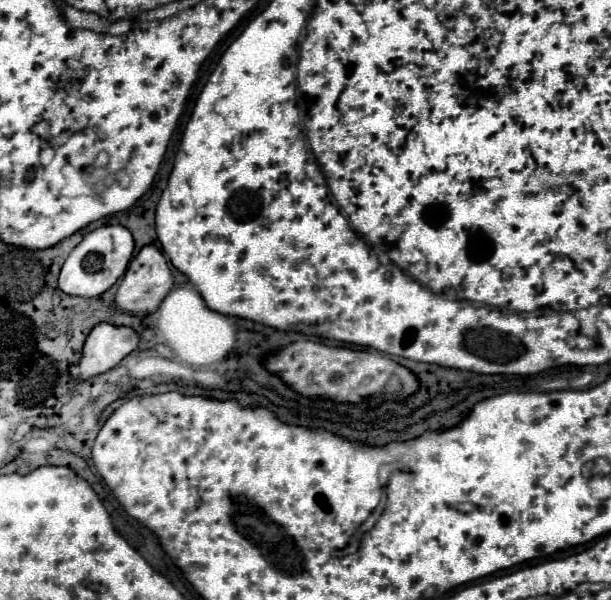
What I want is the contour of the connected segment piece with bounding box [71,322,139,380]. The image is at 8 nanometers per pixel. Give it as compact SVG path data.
M109 322L97 324L87 336L81 364L71 366L77 380L87 380L117 366L139 344L139 336L129 326L115 326Z

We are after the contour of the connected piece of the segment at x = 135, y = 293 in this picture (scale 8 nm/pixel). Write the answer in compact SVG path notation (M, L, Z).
M149 244L149 246L143 246L141 252L129 262L125 278L119 284L119 290L115 294L115 304L123 312L137 312L137 316L147 316L157 310L157 306L169 294L171 288L173 288L173 274L167 266L167 260L161 254L161 250Z

